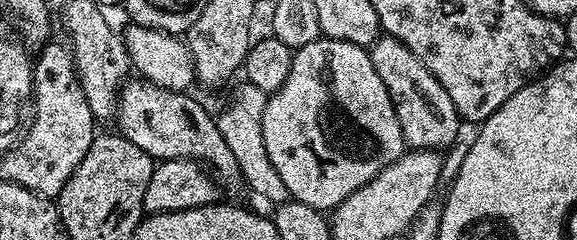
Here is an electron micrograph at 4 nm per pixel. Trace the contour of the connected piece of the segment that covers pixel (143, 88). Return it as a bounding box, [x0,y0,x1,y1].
[118,78,244,195]

